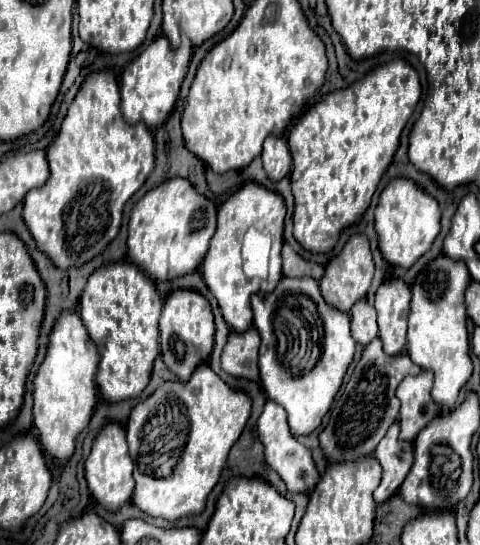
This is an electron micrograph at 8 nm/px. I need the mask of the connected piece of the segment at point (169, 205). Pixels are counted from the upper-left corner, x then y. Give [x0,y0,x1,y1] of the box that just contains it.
[128,178,216,282]

